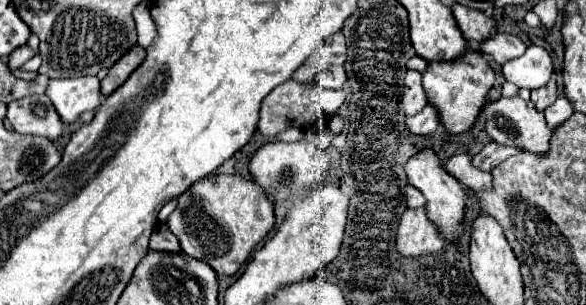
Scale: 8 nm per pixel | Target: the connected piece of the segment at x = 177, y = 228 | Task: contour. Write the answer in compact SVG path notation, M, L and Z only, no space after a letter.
M217 173L195 181L177 197L177 207L167 219L167 227L179 239L181 251L193 259L205 261L217 275L237 273L253 247L273 229L273 225L273 203L257 183L243 179L239 173Z

